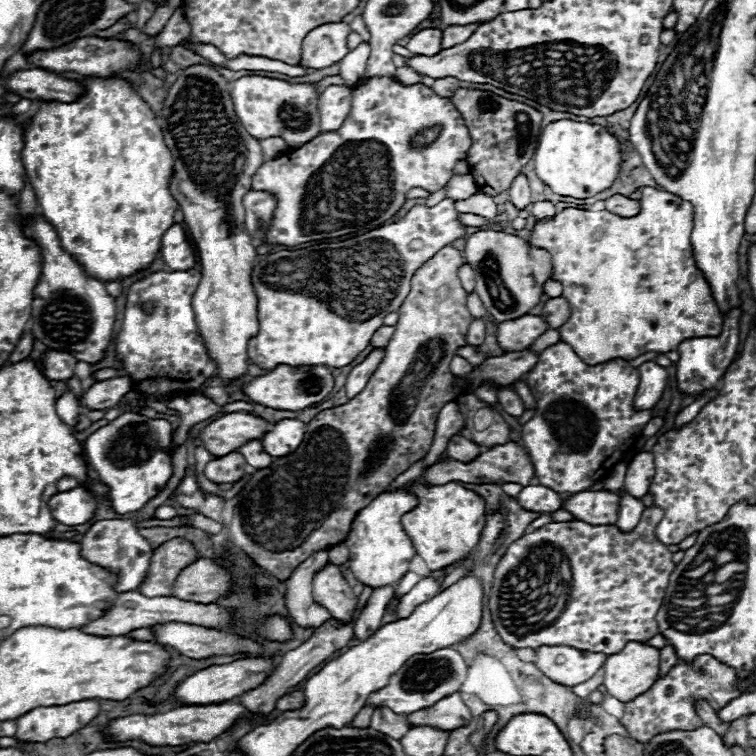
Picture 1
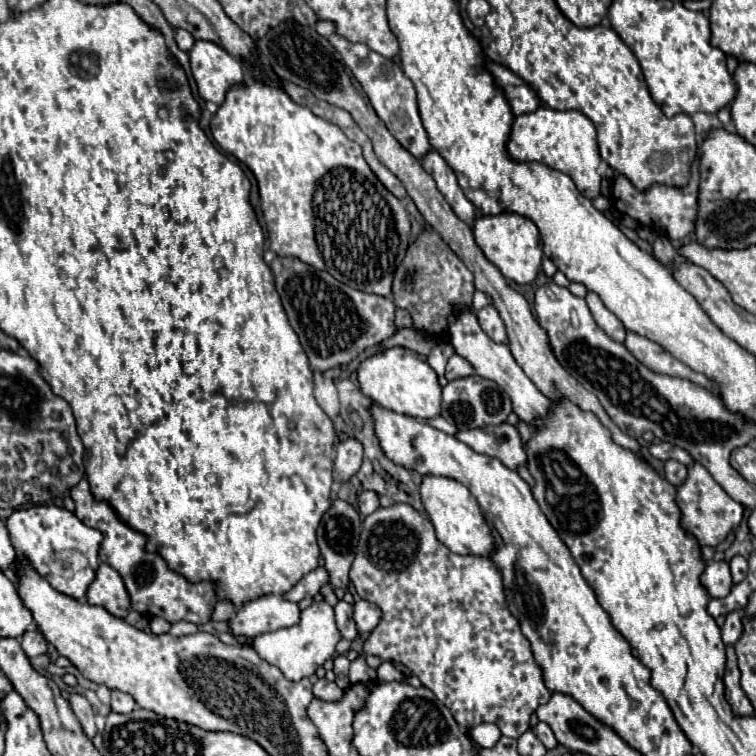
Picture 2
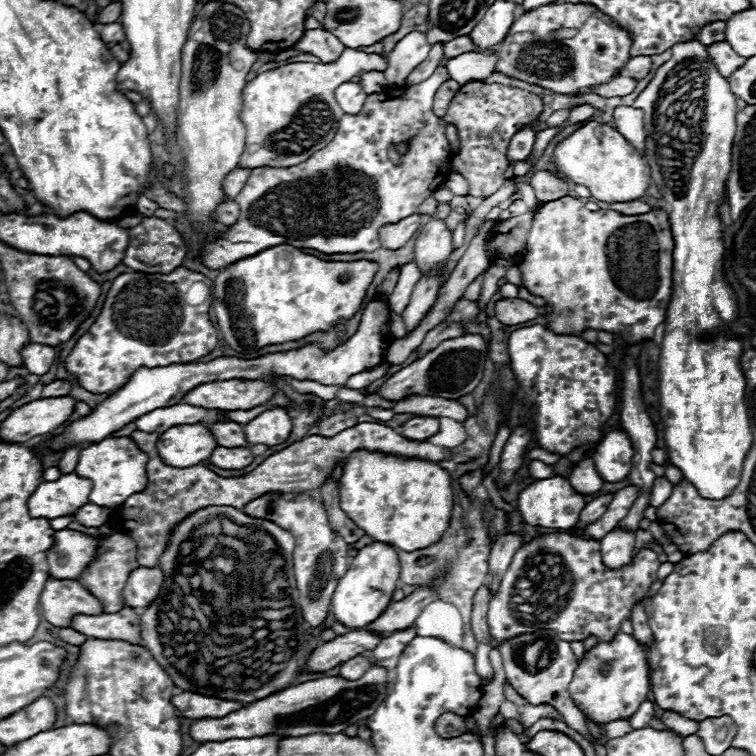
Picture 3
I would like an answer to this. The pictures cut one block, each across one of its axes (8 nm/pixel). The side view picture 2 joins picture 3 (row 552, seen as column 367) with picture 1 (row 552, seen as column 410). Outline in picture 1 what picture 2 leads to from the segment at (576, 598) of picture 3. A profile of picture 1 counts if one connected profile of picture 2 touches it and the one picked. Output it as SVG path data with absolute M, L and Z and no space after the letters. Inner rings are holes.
M652 504L630 532L620 532L614 524L592 526L582 520L552 522L512 542L498 562L488 596L488 608L500 638L512 648L572 646L610 656L620 652L626 642L648 642L656 636L656 612L662 606L668 578L676 568L672 552L656 538L656 526L662 516L664 510Z

